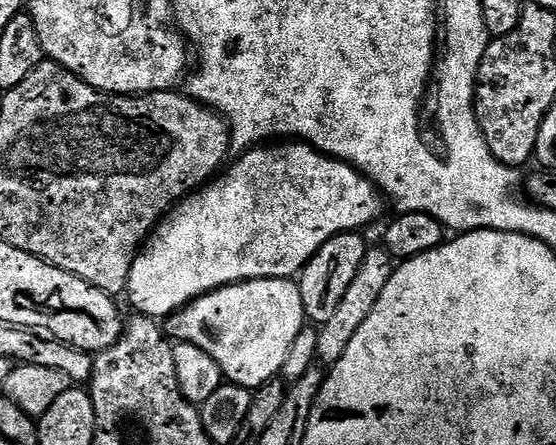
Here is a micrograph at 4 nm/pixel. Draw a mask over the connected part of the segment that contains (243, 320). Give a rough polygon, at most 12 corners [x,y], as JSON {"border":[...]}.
{"border":[[283,277],[213,289],[169,316],[228,384],[280,374],[306,325]]}

